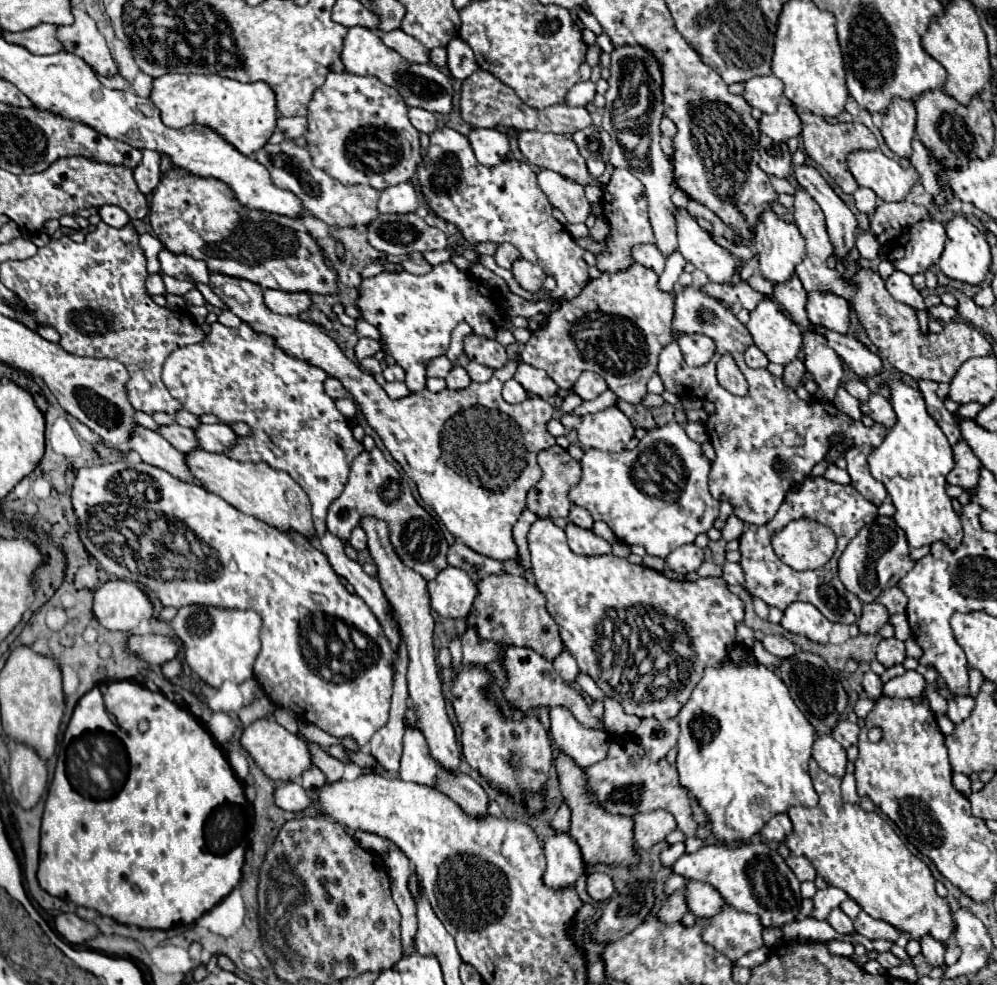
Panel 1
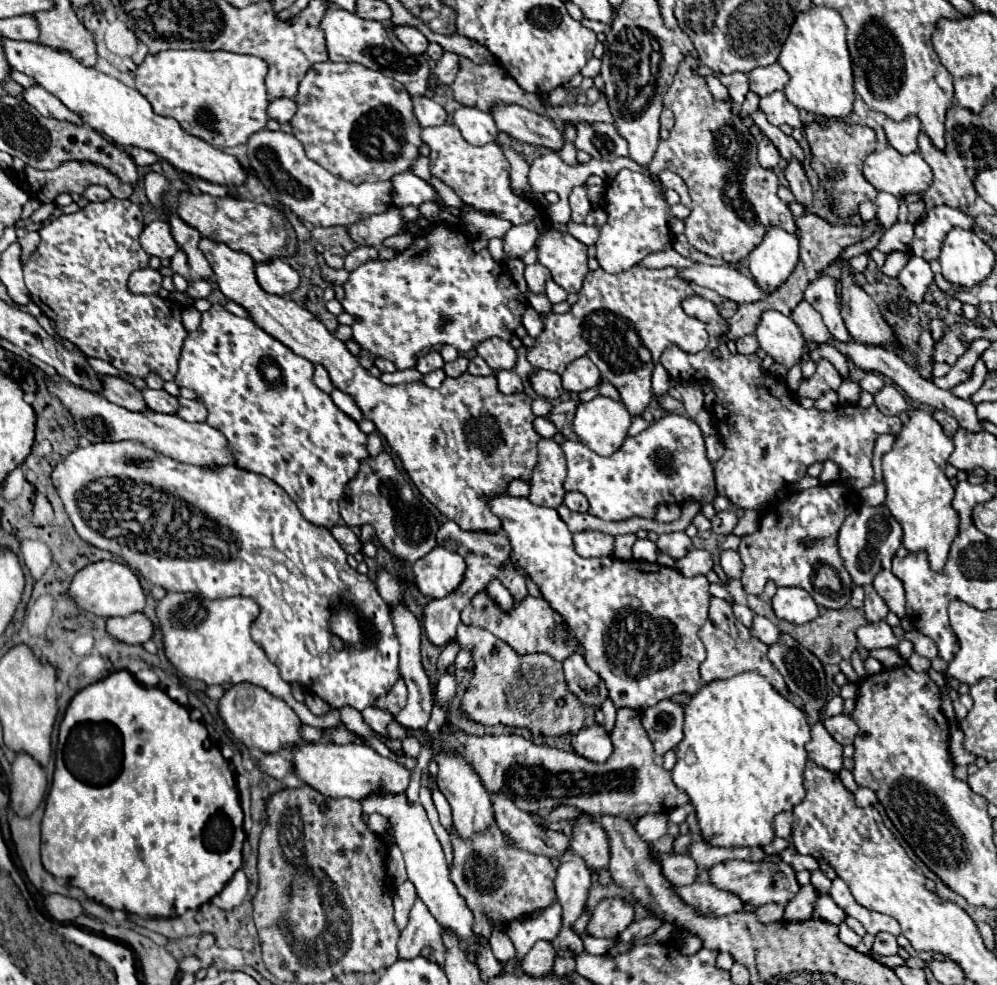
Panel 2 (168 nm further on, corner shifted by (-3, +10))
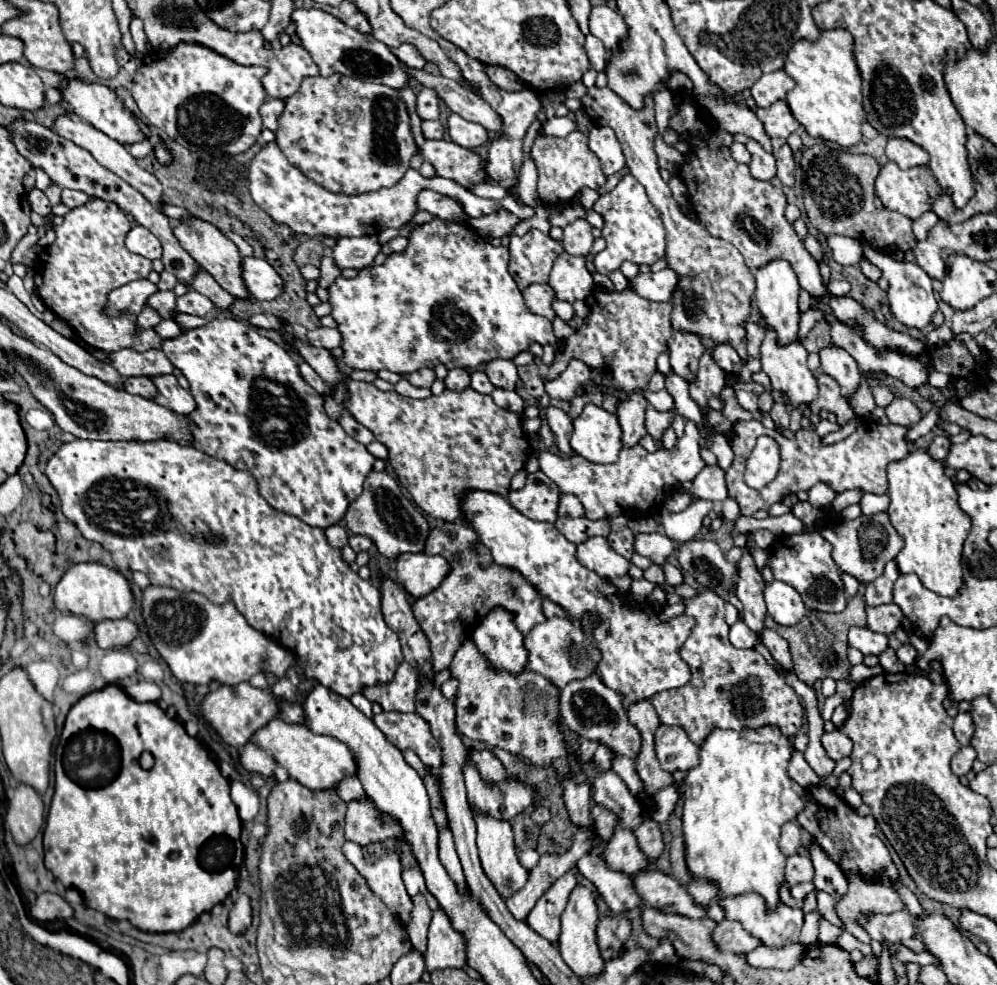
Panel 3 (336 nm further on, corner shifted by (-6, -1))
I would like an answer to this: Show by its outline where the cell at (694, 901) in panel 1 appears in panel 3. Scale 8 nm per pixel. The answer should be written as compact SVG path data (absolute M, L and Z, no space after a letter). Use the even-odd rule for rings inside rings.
M616 827L616 835L612 835L612 839L608 839L604 845L602 859L612 871L622 871L628 875L652 867L646 855L640 851L634 833L624 827Z

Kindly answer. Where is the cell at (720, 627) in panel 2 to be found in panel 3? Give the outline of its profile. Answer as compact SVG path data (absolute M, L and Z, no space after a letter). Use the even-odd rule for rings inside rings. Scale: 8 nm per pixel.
M698 591L698 595L682 599L682 603L686 607L684 613L696 619L696 627L680 647L680 657L688 663L692 679L684 687L652 695L650 701L660 721L670 727L682 727L696 747L700 747L716 727L742 731L744 727L774 725L780 727L784 735L794 737L804 721L804 707L798 695L760 653L730 645L728 625L724 621L724 599L712 591ZM712 629L720 631L712 637Z

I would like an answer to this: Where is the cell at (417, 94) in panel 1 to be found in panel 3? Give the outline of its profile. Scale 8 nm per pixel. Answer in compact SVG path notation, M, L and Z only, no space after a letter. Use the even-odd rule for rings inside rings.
M294 9L292 23L296 25L296 35L300 37L306 51L312 55L322 77L328 77L332 71L372 83L382 83L394 89L408 85L408 73L404 71L398 57L372 35L358 33L356 29L344 25L338 17L320 9Z

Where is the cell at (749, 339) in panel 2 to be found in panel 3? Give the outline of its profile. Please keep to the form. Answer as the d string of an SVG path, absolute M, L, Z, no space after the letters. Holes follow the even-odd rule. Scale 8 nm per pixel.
M716 345L710 349L712 351L712 359L718 363L720 369L724 369L726 373L730 373L734 369L734 365L740 361L738 353L730 347L730 345Z

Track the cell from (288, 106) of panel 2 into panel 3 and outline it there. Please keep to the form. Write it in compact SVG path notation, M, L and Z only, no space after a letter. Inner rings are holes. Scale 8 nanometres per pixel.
M268 97L262 107L260 107L260 117L262 117L262 125L270 131L276 131L278 129L278 117L284 109L284 101L282 99L272 99Z

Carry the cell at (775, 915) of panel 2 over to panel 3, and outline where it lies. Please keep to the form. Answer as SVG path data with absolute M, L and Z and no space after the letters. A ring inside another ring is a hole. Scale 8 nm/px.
M722 919L720 923L716 923L712 931L712 941L720 951L728 953L748 953L760 945L756 937L744 931L740 921L732 919Z

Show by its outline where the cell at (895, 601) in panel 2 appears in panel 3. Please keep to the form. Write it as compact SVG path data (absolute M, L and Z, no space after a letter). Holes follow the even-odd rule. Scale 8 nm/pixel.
M888 561L884 567L882 577L874 579L872 583L866 585L864 591L864 601L866 605L882 605L882 603L892 603L892 591L894 591L894 581L898 579L898 567L894 561Z

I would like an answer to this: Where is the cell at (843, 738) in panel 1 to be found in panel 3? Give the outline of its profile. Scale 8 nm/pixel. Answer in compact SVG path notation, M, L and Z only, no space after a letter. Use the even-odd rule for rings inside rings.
M834 729L832 733L824 733L822 735L822 745L824 745L824 751L826 755L832 759L832 761L838 761L842 757L848 757L850 751L852 751L852 743L846 735L842 735L838 729Z

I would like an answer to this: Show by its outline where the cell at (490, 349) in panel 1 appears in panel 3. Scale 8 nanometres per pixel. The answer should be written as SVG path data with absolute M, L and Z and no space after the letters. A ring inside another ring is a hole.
M494 359L484 367L484 373L488 375L490 383L500 389L514 389L518 381L518 371L516 365L508 359Z

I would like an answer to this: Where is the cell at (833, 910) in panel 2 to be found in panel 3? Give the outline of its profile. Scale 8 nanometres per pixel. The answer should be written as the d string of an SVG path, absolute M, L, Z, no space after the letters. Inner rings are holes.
M756 893L720 899L720 905L722 905L726 917L740 921L740 923L744 925L744 929L760 941L760 945L780 949L780 947L784 947L786 944L799 942L799 935L804 924L805 915L801 908L786 907L784 903L780 903L774 913L766 913L766 909L764 909L764 899L762 899L760 895L756 895Z

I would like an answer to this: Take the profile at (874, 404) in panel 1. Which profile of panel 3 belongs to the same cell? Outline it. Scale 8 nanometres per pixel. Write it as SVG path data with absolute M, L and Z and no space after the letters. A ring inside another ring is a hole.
M894 399L886 407L886 417L890 419L890 423L912 427L912 425L916 425L922 419L922 413L920 413L920 409L912 401L908 401L908 399Z

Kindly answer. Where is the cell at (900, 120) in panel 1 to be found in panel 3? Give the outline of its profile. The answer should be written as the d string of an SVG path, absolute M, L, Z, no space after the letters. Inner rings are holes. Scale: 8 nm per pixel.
M888 139L886 155L890 161L898 163L902 169L910 169L916 165L928 165L928 153L922 147L916 147L908 139Z

